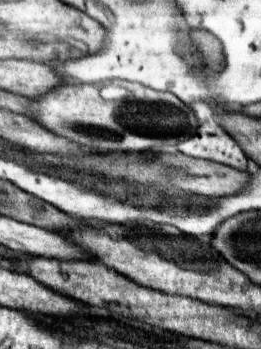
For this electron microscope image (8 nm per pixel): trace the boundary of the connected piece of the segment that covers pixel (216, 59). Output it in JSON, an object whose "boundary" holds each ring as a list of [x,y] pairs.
{"boundary":[[[192,30],[190,36],[196,42],[198,50],[202,52],[208,70],[210,72],[222,70],[222,42],[218,42],[218,38],[214,38],[214,34],[206,30]]]}

